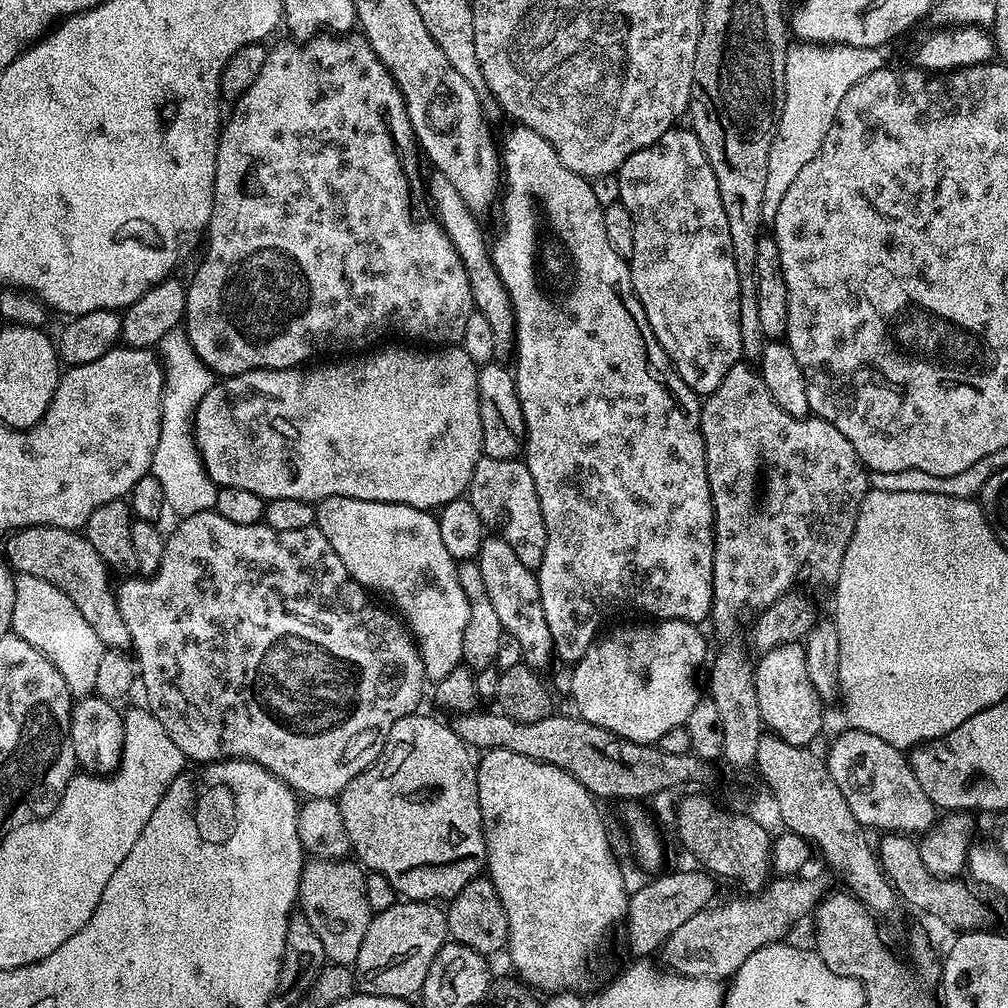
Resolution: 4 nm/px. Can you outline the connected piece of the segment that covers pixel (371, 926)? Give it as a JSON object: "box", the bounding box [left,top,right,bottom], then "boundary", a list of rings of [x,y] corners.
{"box":[354,899,448,997],"boundary":[[[401,899],[394,906],[390,906],[390,910],[375,913],[366,926],[366,938],[362,938],[362,947],[358,950],[354,965],[357,989],[366,995],[415,997],[426,982],[430,962],[438,958],[438,950],[442,950],[448,939],[448,918],[439,903]]]}

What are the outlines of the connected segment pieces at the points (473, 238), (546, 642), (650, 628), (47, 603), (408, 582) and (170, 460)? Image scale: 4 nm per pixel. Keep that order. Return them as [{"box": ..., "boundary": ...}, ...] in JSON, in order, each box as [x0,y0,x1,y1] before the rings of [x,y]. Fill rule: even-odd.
[{"box":[426,171,516,362],"boundary":[[[433,171],[431,175],[432,177],[427,177],[426,180],[426,199],[436,221],[442,226],[442,230],[454,246],[462,266],[466,268],[466,278],[470,278],[470,290],[475,311],[480,312],[482,318],[486,318],[486,322],[490,322],[491,328],[494,329],[496,335],[494,357],[500,362],[507,361],[507,356],[509,359],[514,348],[516,319],[508,292],[502,286],[496,273],[496,267],[492,262],[489,243],[486,240],[484,242],[484,232],[480,229],[479,222],[476,221],[479,220],[477,213],[468,209],[466,202],[462,202],[462,194],[458,194],[458,190],[454,190],[454,186],[450,183],[450,178],[446,178],[446,174]]]},{"box":[475,534,554,670],"boundary":[[[495,534],[485,535],[475,561],[482,570],[482,582],[486,582],[486,594],[498,614],[498,622],[502,622],[509,637],[516,639],[516,644],[524,655],[521,656],[523,663],[530,668],[544,670],[548,663],[553,663],[554,653],[550,626],[546,626],[546,614],[542,614],[542,594],[537,573],[522,566],[522,561],[518,559],[518,554],[514,554],[510,542]]]},{"box":[571,620,709,744],"boundary":[[[658,620],[647,623],[636,624],[633,628],[616,628],[609,636],[601,635],[599,638],[593,640],[592,645],[586,650],[584,657],[571,665],[572,700],[576,703],[577,709],[575,708],[575,711],[578,713],[580,719],[590,722],[594,726],[602,726],[622,738],[633,740],[639,744],[656,744],[662,738],[662,734],[666,734],[668,730],[684,726],[684,723],[690,718],[690,710],[694,710],[696,703],[702,699],[702,688],[701,685],[700,688],[696,685],[696,675],[699,674],[700,667],[702,667],[701,672],[705,667],[706,657],[709,655],[709,652],[708,644],[704,641],[704,636],[700,633],[701,629],[697,625],[685,620]]]},{"box":[11,574,106,698],"boundary":[[[22,574],[15,577],[15,582],[15,602],[14,614],[11,616],[11,631],[30,643],[51,661],[59,673],[66,678],[66,684],[73,697],[83,698],[91,695],[95,691],[97,684],[96,677],[98,675],[99,661],[106,651],[94,628],[79,613],[74,602],[52,583],[44,582],[40,578],[34,578],[33,575]]]},{"box":[315,496,470,682],"boundary":[[[331,496],[319,501],[315,505],[316,522],[315,527],[320,529],[322,534],[326,534],[326,542],[334,546],[334,554],[342,558],[342,566],[346,566],[348,573],[353,576],[363,588],[369,593],[377,594],[381,592],[384,596],[389,596],[396,603],[395,611],[402,617],[403,623],[416,641],[417,648],[420,649],[422,666],[424,667],[424,678],[428,682],[439,682],[452,675],[453,670],[461,667],[464,658],[464,635],[466,634],[466,622],[470,622],[470,602],[466,602],[466,594],[462,594],[462,582],[458,582],[456,573],[457,561],[452,560],[450,553],[442,543],[441,531],[437,517],[431,511],[422,508],[411,508],[405,504],[387,504],[386,502],[370,502],[369,500],[359,500],[358,498],[342,498],[341,496]]]},{"box":[150,330,218,517],"boundary":[[[183,330],[161,338],[158,355],[164,365],[164,397],[158,450],[154,450],[150,474],[162,482],[162,490],[166,490],[166,505],[177,512],[177,517],[213,511],[218,485],[206,474],[200,451],[196,449],[192,421],[196,419],[198,402],[202,402],[202,398],[206,398],[212,389],[214,373],[203,364],[198,354],[194,354],[194,346],[190,346],[188,334]]]}]

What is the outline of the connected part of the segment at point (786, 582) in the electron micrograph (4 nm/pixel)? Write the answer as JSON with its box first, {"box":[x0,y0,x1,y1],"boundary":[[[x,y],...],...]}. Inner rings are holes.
{"box":[700,362,870,638],"boundary":[[[748,362],[730,366],[718,390],[703,397],[700,405],[700,433],[706,450],[706,474],[712,495],[712,615],[710,624],[716,627],[718,635],[732,638],[735,637],[732,635],[735,634],[740,619],[747,612],[756,614],[770,607],[778,598],[782,598],[797,586],[802,586],[798,584],[812,583],[820,588],[826,587],[827,584],[828,587],[835,585],[842,566],[842,558],[846,554],[846,546],[850,546],[850,538],[854,534],[862,498],[870,491],[870,472],[858,458],[854,446],[850,446],[850,442],[846,442],[846,438],[842,438],[842,433],[834,430],[830,422],[811,414],[807,416],[786,414],[786,410],[782,410],[782,406],[774,402],[774,394],[766,390],[766,382],[762,382],[759,371]]]}

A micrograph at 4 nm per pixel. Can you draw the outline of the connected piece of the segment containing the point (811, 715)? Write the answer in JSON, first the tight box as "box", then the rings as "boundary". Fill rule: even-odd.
{"box":[755,643,825,748],"boundary":[[[803,643],[778,646],[763,653],[755,663],[758,710],[762,714],[765,729],[771,735],[784,740],[795,748],[807,748],[816,735],[821,735],[825,713],[820,710],[820,695],[810,686],[806,675],[806,654]],[[761,660],[761,661],[760,661]]]}

